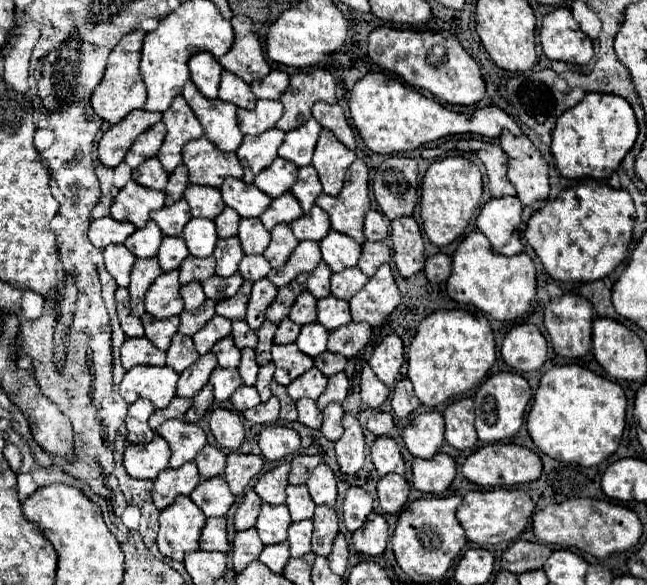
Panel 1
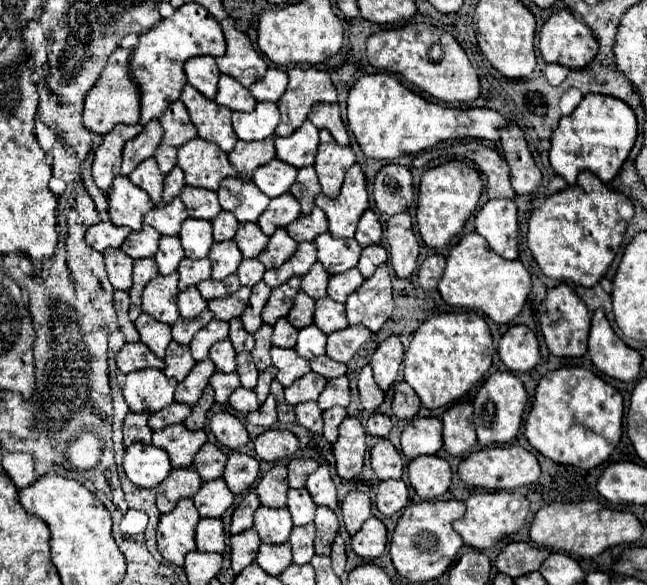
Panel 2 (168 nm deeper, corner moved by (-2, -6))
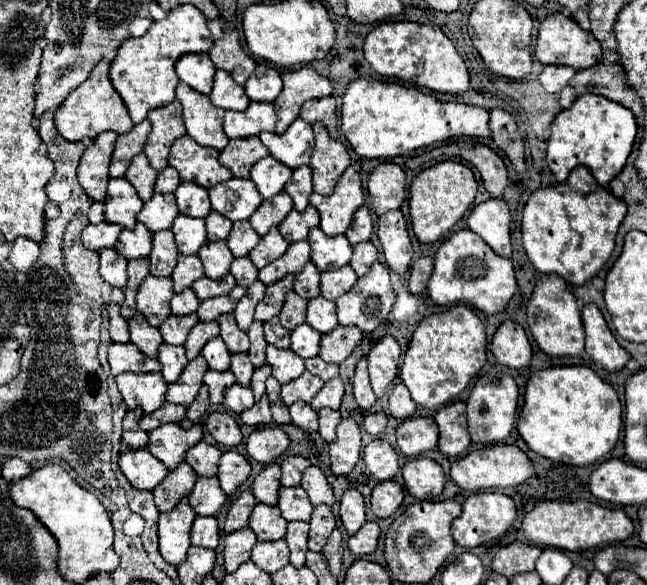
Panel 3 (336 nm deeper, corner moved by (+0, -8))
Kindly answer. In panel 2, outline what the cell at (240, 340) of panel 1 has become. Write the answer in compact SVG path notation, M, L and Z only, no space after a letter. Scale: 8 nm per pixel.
M240 319L230 321L230 341L232 341L236 353L252 351L252 347L254 347L254 337L248 331L244 331Z

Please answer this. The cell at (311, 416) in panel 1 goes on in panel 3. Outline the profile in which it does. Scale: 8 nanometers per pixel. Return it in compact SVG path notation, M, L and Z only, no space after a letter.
M310 403L290 405L290 417L292 417L292 423L302 427L304 431L316 431L318 429L318 413L310 407Z

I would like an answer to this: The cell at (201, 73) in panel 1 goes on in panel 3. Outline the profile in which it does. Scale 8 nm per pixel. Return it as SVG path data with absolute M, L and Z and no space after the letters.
M190 53L190 55L184 55L178 59L176 73L178 73L180 81L190 85L194 91L208 95L212 89L212 83L214 83L216 67L206 53L194 53L194 55Z

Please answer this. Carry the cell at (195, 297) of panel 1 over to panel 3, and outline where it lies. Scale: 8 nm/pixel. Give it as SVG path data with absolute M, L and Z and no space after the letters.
M184 289L180 295L172 297L172 313L174 315L190 315L198 309L200 301L192 289Z

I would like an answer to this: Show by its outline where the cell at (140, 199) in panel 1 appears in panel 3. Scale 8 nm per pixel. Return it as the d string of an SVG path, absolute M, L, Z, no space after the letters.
M122 177L122 179L110 179L104 205L106 205L104 215L108 223L118 223L126 229L134 229L136 215L140 213L144 203L138 197L136 189L130 185L130 181Z

